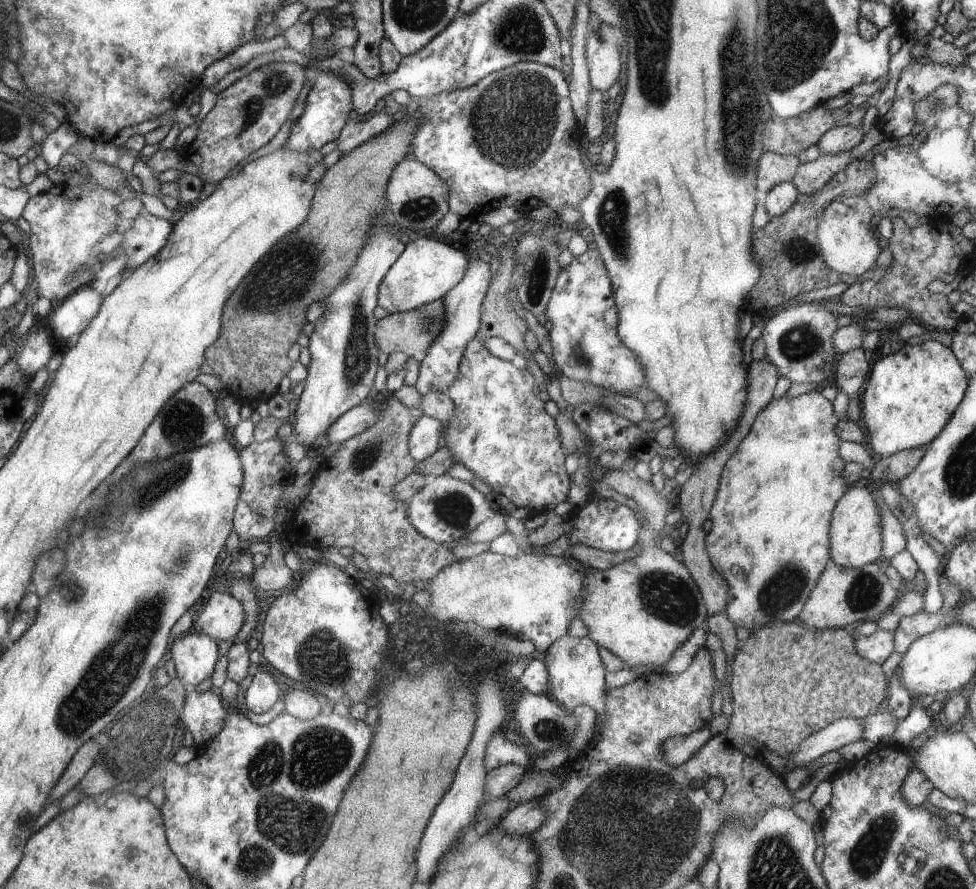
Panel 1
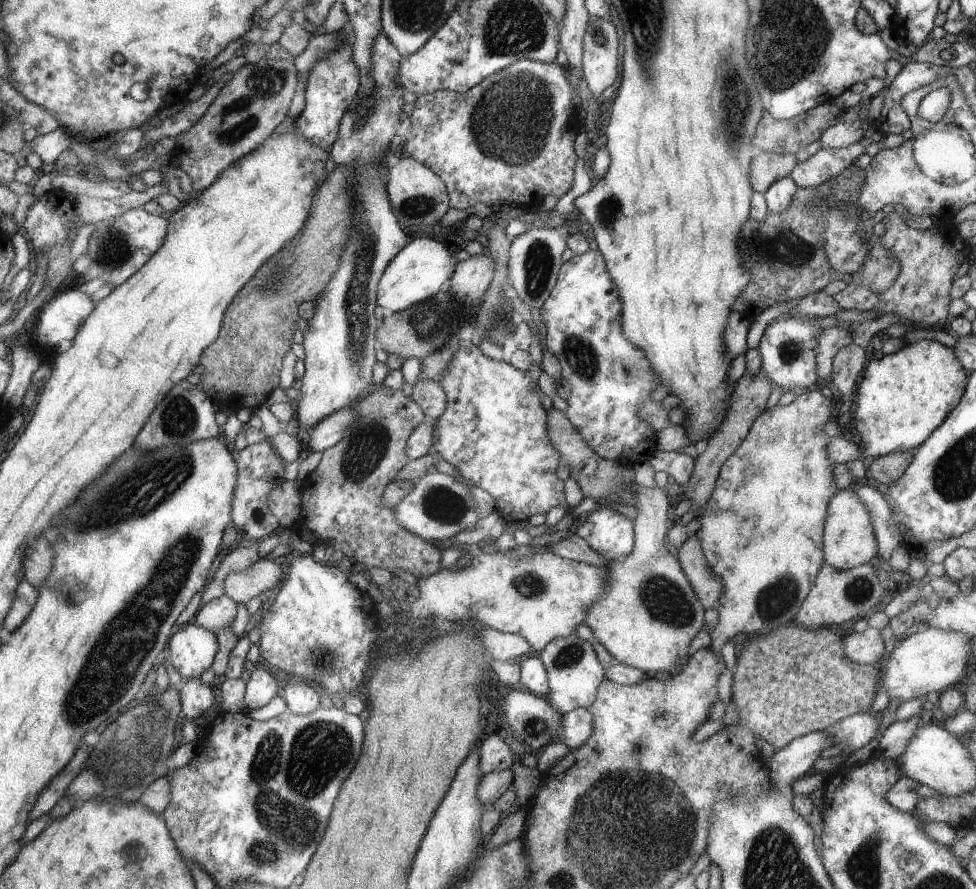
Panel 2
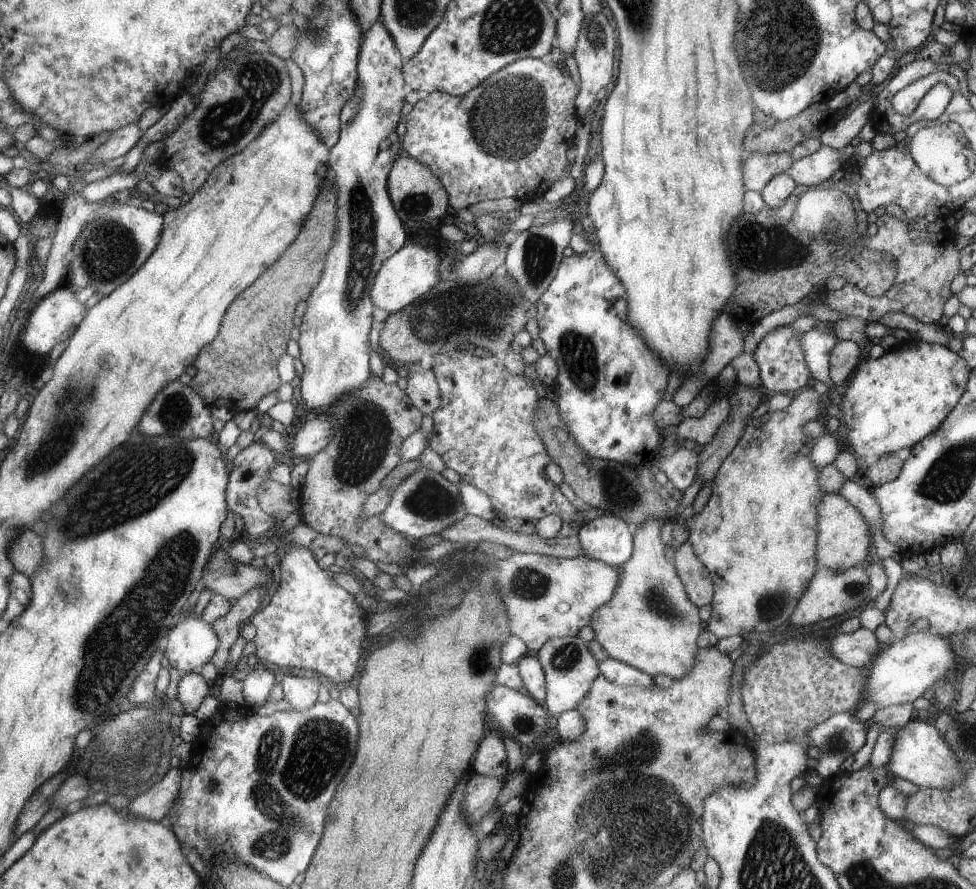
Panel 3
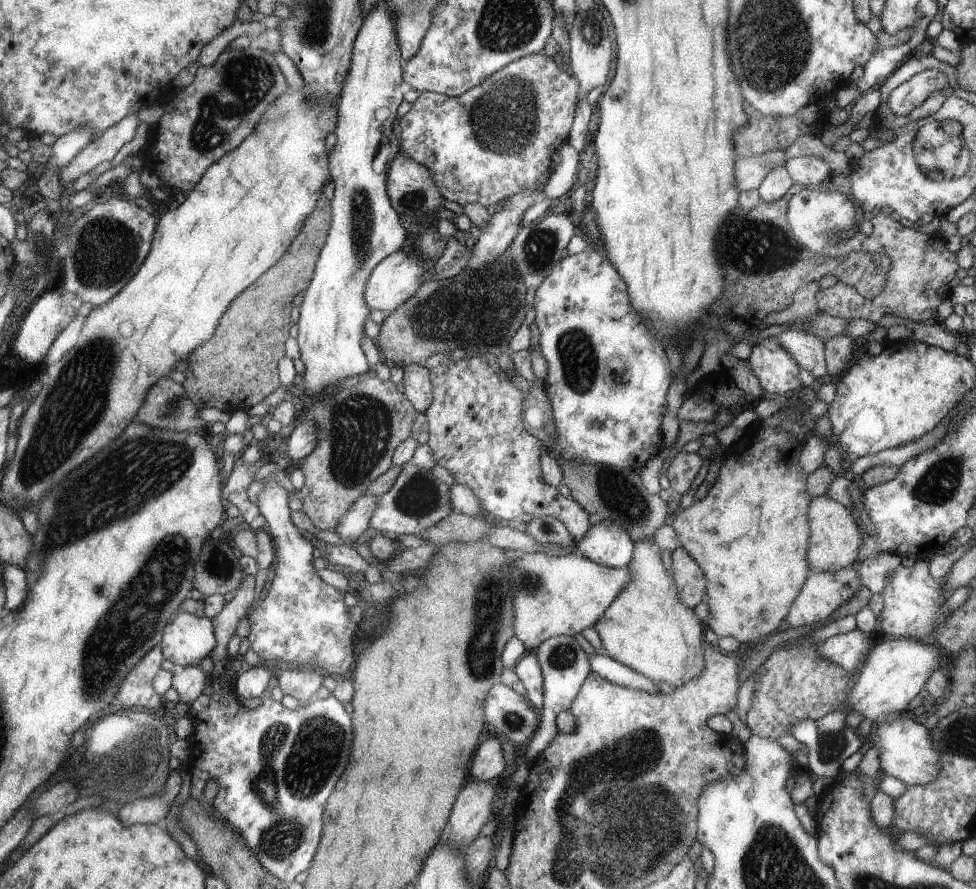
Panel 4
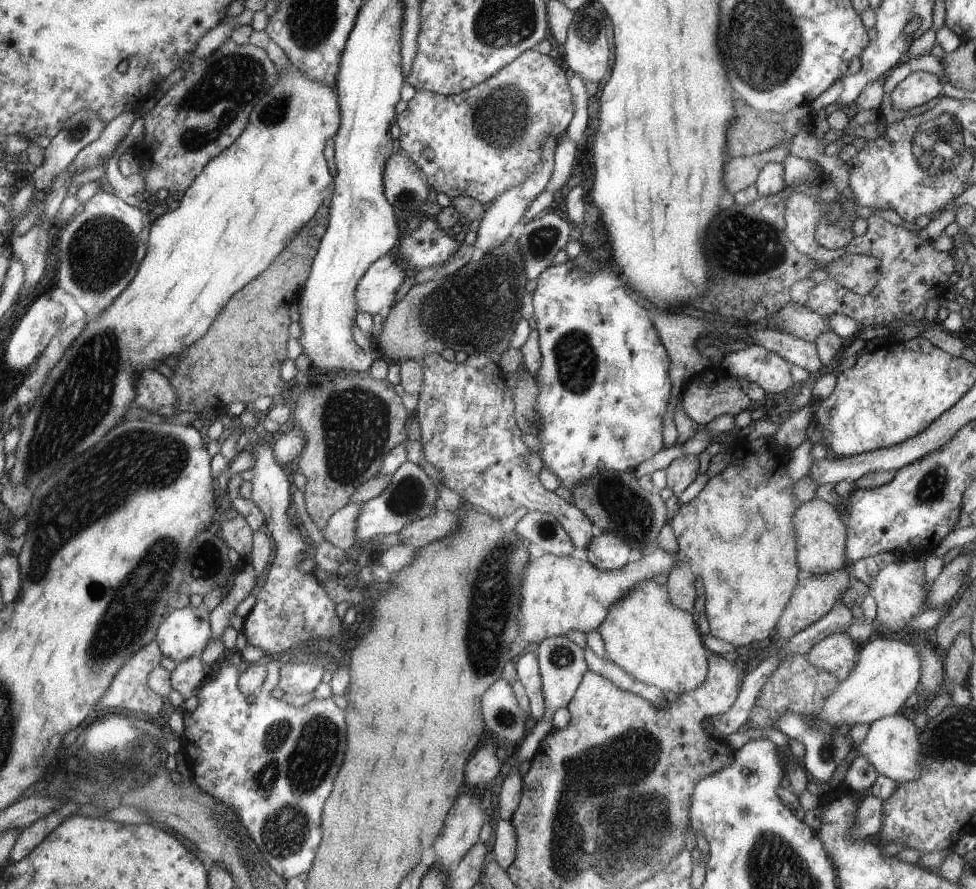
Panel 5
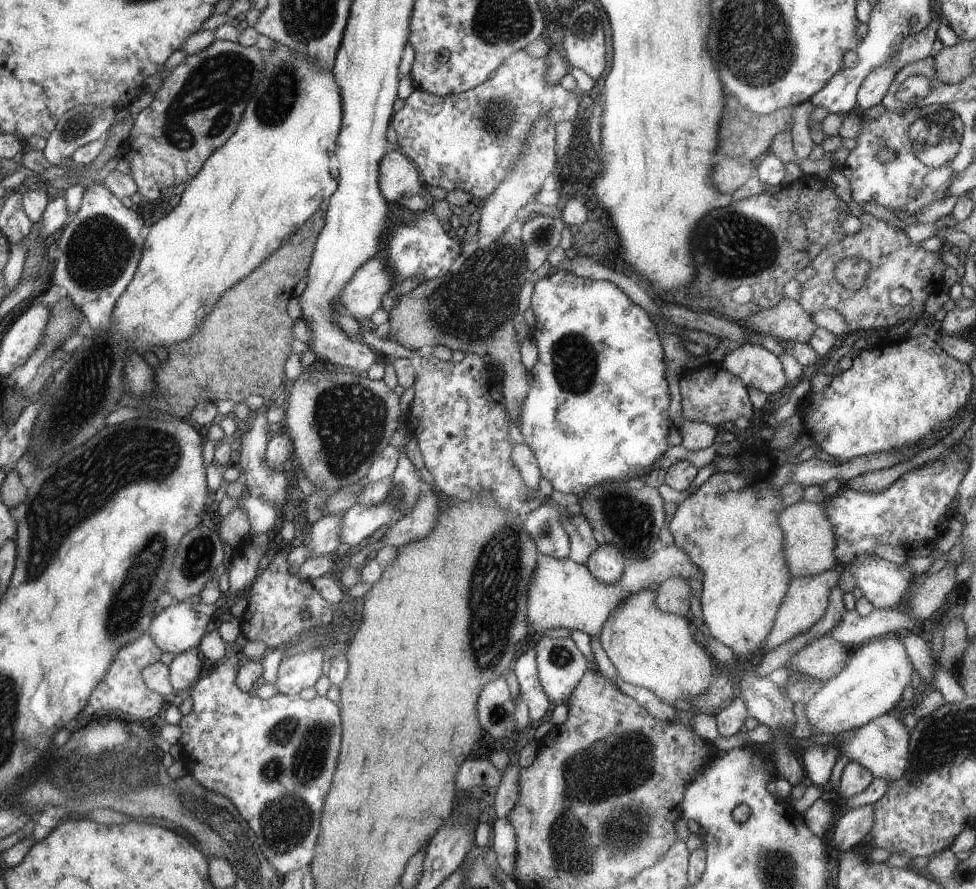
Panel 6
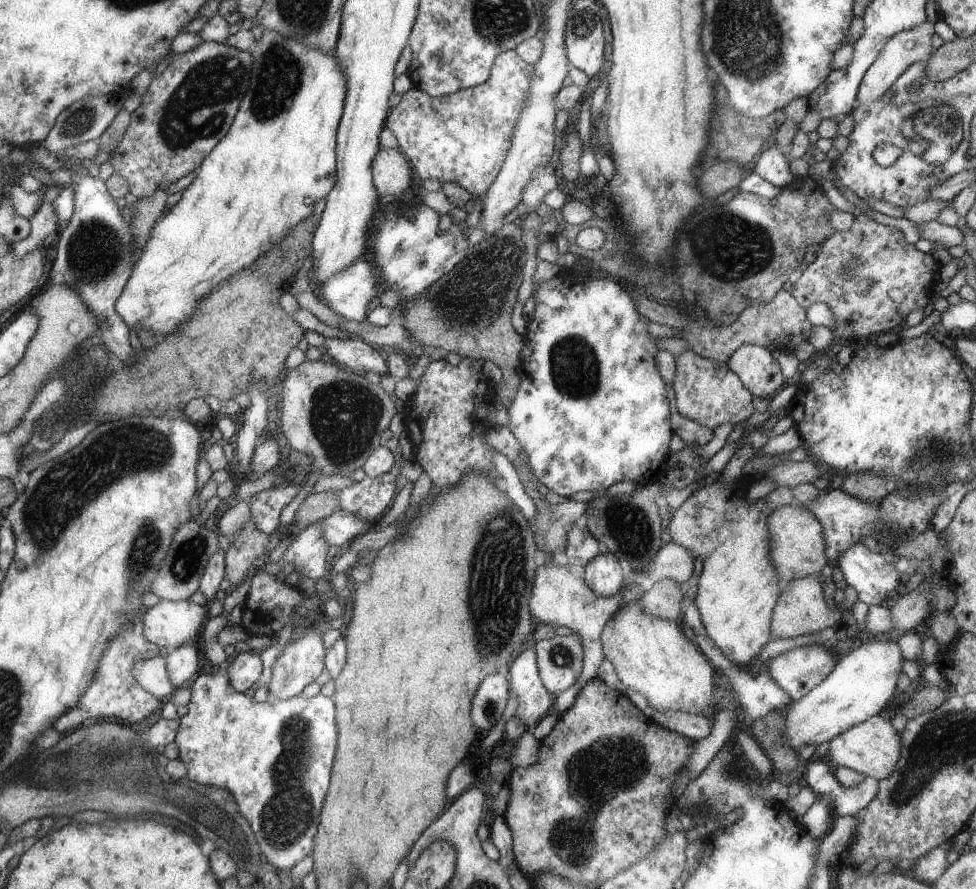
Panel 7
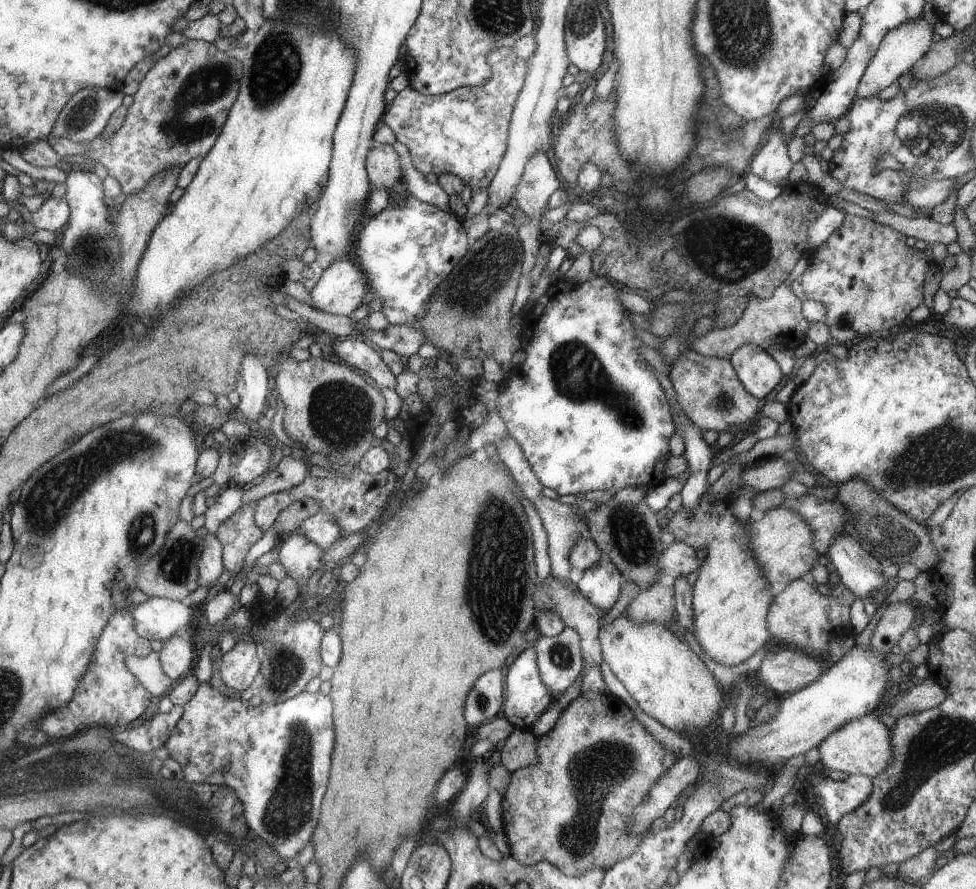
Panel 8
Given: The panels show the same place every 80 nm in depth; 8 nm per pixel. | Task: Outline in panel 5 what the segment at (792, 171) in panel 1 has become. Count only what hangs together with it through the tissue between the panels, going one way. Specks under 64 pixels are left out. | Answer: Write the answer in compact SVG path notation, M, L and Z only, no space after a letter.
M781 143L769 151L747 157L726 158L726 184L736 194L755 184L766 163L782 163L789 155L790 143Z

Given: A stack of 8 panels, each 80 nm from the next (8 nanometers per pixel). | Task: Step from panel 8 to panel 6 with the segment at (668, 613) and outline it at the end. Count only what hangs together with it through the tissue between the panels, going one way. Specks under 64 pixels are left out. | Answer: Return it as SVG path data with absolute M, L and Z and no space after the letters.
M670 577L656 590L658 608L665 613L674 613L681 617L691 618L690 598L693 594L688 585L690 579Z

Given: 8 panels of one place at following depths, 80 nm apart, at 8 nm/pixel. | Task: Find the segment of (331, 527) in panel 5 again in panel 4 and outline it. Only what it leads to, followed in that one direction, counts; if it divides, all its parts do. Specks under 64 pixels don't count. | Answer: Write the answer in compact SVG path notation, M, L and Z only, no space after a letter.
M366 493L345 515L341 516L341 523L338 523L335 531L342 540L356 543L356 540L362 536L362 532L369 527L369 520L376 506L379 505L380 499L380 495Z

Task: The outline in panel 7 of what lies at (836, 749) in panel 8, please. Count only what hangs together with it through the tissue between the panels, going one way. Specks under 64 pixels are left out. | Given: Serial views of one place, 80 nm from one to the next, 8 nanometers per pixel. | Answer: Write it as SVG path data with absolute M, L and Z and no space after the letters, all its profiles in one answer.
M876 715L831 739L824 758L826 766L831 770L836 767L848 767L865 774L866 777L888 779L898 768L902 750L902 733L894 728L891 720Z

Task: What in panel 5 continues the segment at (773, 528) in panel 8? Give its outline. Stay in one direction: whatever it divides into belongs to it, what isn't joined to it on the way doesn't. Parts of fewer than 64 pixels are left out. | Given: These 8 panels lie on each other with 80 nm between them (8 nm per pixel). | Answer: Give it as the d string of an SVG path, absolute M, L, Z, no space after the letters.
M812 499L803 502L793 517L795 531L797 532L798 562L801 575L823 575L832 571L844 569L847 555L849 534L847 524L842 520L838 506L822 499Z

